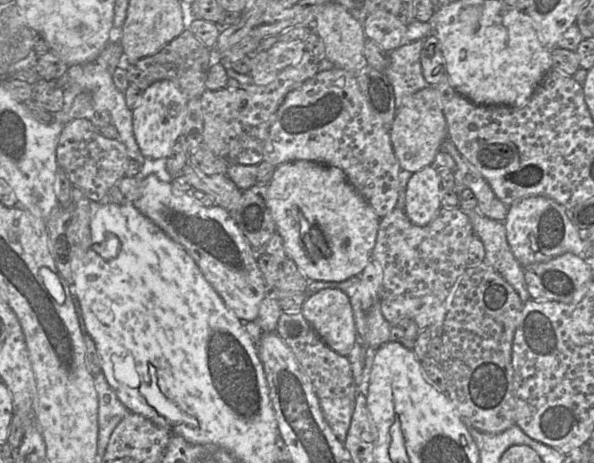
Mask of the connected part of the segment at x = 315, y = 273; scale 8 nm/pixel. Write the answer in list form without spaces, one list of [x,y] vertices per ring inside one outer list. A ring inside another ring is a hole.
[[[295,160],[279,164],[268,182],[267,204],[291,258],[309,281],[341,282],[363,271],[372,259],[380,218],[350,184],[342,170],[318,162]]]

